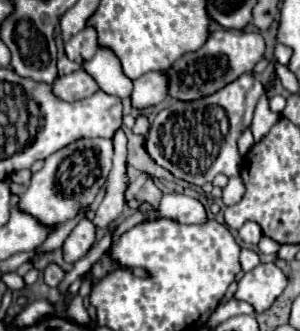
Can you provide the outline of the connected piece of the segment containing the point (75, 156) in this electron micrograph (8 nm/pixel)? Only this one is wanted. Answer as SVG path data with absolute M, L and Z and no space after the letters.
M80 139L52 153L40 171L32 175L26 193L20 197L18 207L48 227L72 219L82 207L88 207L112 169L112 139Z

